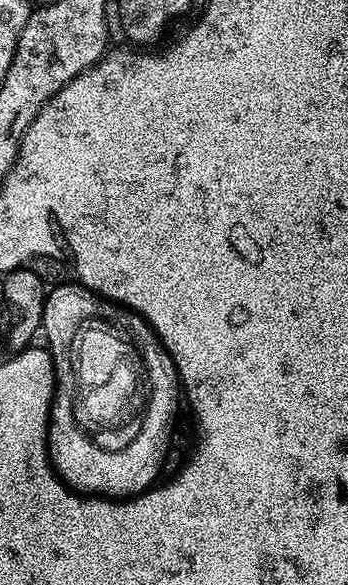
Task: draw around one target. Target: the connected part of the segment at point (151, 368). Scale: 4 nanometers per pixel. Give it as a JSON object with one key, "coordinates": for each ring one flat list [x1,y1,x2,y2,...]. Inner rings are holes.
{"coordinates":[[85,290,85,323,79,323,79,331,87,333,87,325,99,325,103,327,99,333,107,333,109,339,121,341,123,353,127,351,127,361,121,361,119,365,135,373,135,383,119,415,107,423,95,421,85,409,81,369,99,369,99,363,97,367,81,367,81,351,63,351,63,363,53,363,55,389,47,421,47,457,59,478,76,492,91,497,130,499,151,490,160,478,159,470,171,439,171,423,179,399,181,401,178,371,151,324,132,311,124,311,113,301],[129,351,133,351,133,357,129,357]]}

